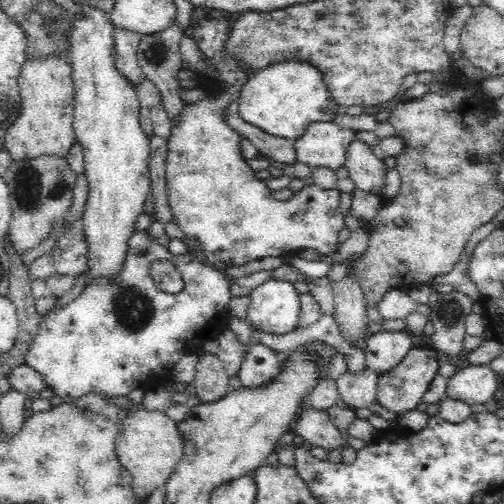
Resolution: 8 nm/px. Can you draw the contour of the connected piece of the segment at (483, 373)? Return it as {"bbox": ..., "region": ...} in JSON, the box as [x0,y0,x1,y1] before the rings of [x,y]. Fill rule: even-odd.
{"bbox":[445,364,501,407],"region":[[[470,364],[461,365],[447,382],[445,397],[468,407],[487,403],[495,396],[501,384],[500,377],[489,366]]]}

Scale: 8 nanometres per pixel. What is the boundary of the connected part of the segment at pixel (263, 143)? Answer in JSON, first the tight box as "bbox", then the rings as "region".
{"bbox":[222,112,296,166],"region":[[[237,112],[222,116],[232,130],[236,131],[242,138],[248,138],[261,154],[267,154],[270,158],[292,166],[296,161],[296,149],[294,140],[286,140],[272,136],[254,126],[244,122]]]}

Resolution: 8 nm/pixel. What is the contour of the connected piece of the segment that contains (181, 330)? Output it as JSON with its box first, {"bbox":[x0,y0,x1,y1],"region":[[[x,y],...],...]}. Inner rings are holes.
{"bbox":[25,230,233,403],"region":[[[138,230],[128,242],[122,272],[114,280],[110,280],[110,284],[106,284],[104,280],[91,281],[66,308],[54,315],[42,315],[39,334],[31,344],[25,365],[42,374],[47,387],[62,397],[64,403],[78,400],[87,393],[98,393],[106,397],[126,396],[134,389],[146,393],[164,387],[168,384],[175,365],[184,356],[195,355],[198,350],[203,350],[207,341],[216,340],[226,329],[226,324],[231,320],[227,311],[227,304],[233,297],[230,286],[222,272],[202,265],[188,252],[173,256],[166,247],[158,245],[154,238],[149,237],[146,231]],[[162,258],[174,263],[180,271],[184,286],[181,286],[178,294],[156,288],[150,277],[150,263]]]}

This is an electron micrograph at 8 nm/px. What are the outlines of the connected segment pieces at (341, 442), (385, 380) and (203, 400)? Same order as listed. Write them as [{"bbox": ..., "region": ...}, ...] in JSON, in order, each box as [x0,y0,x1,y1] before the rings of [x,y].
[{"bbox":[296,408,347,453],"region":[[[312,408],[304,411],[300,422],[296,424],[296,431],[303,441],[312,444],[314,451],[322,449],[329,453],[332,450],[341,451],[347,446],[347,437],[324,411]]]},{"bbox":[377,348,441,415],"region":[[[433,348],[411,349],[397,368],[378,377],[377,402],[399,415],[416,410],[423,400],[424,394],[430,389],[434,377],[439,374],[440,359],[441,357]]]},{"bbox":[193,354,231,405],"region":[[[205,354],[196,366],[193,378],[196,390],[194,397],[200,401],[200,405],[220,401],[231,391],[229,380],[230,377],[226,375],[222,362],[214,356],[206,356]]]}]

